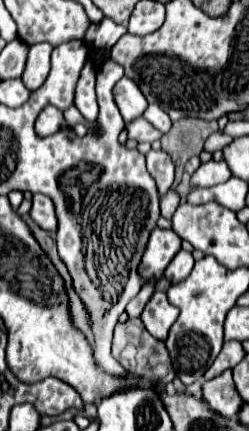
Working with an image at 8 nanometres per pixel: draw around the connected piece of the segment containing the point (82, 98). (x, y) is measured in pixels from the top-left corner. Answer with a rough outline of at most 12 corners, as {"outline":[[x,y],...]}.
{"outline":[[88,60],[76,86],[74,104],[86,120],[96,120],[94,64]]}

